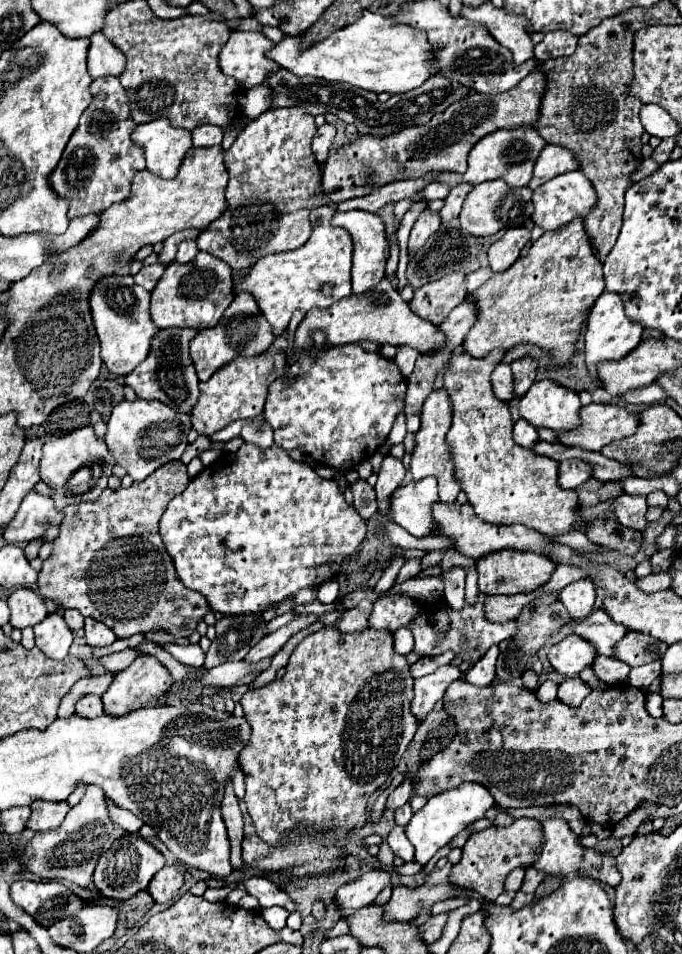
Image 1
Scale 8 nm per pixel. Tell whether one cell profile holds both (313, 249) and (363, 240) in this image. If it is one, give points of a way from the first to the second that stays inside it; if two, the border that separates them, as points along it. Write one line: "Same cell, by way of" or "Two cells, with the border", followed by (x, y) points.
Two cells, with the border (337, 211), (333, 215), (331, 223), (334, 226), (345, 228), (350, 233), (350, 236), (353, 240), (353, 266), (351, 269), (353, 293)

